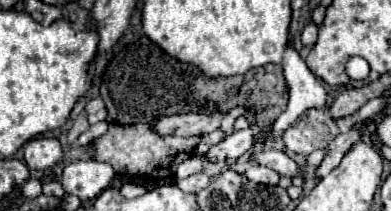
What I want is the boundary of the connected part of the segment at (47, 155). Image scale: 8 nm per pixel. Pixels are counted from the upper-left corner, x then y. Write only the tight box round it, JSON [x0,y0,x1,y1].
[24,138,62,170]

